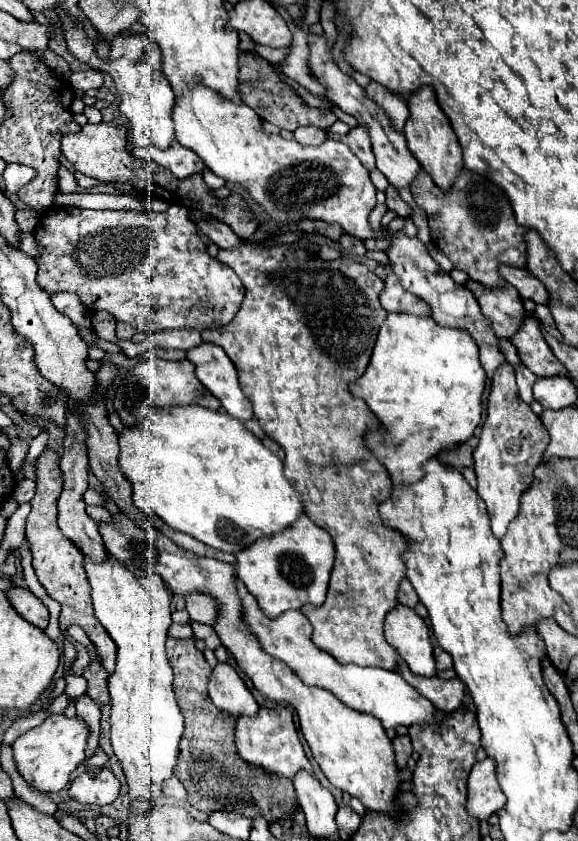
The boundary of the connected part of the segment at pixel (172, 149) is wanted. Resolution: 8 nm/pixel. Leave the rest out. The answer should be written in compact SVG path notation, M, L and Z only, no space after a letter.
M176 139L168 149L158 149L152 145L142 147L142 149L134 147L132 155L154 159L164 169L170 169L178 179L184 179L184 177L194 175L194 173L202 173L202 169L204 169L204 161L194 151L182 147Z

